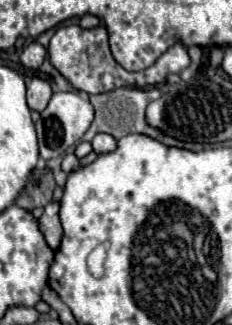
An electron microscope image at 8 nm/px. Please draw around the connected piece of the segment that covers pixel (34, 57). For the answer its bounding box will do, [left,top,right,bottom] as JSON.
[20,41,46,69]

